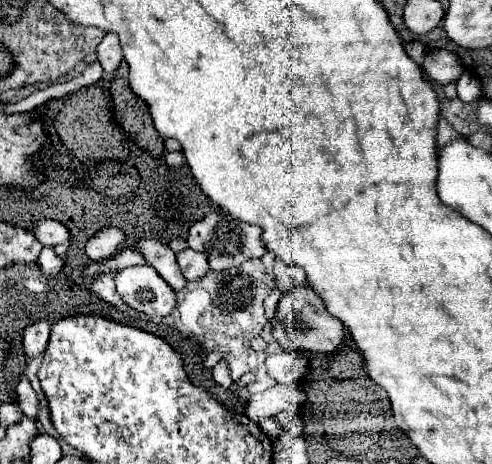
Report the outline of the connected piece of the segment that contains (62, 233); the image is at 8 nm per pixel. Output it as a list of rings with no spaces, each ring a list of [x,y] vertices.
[[[55,220],[37,222],[33,228],[33,234],[43,246],[57,246],[61,242],[69,242],[71,238],[69,230],[61,222],[55,222]]]

